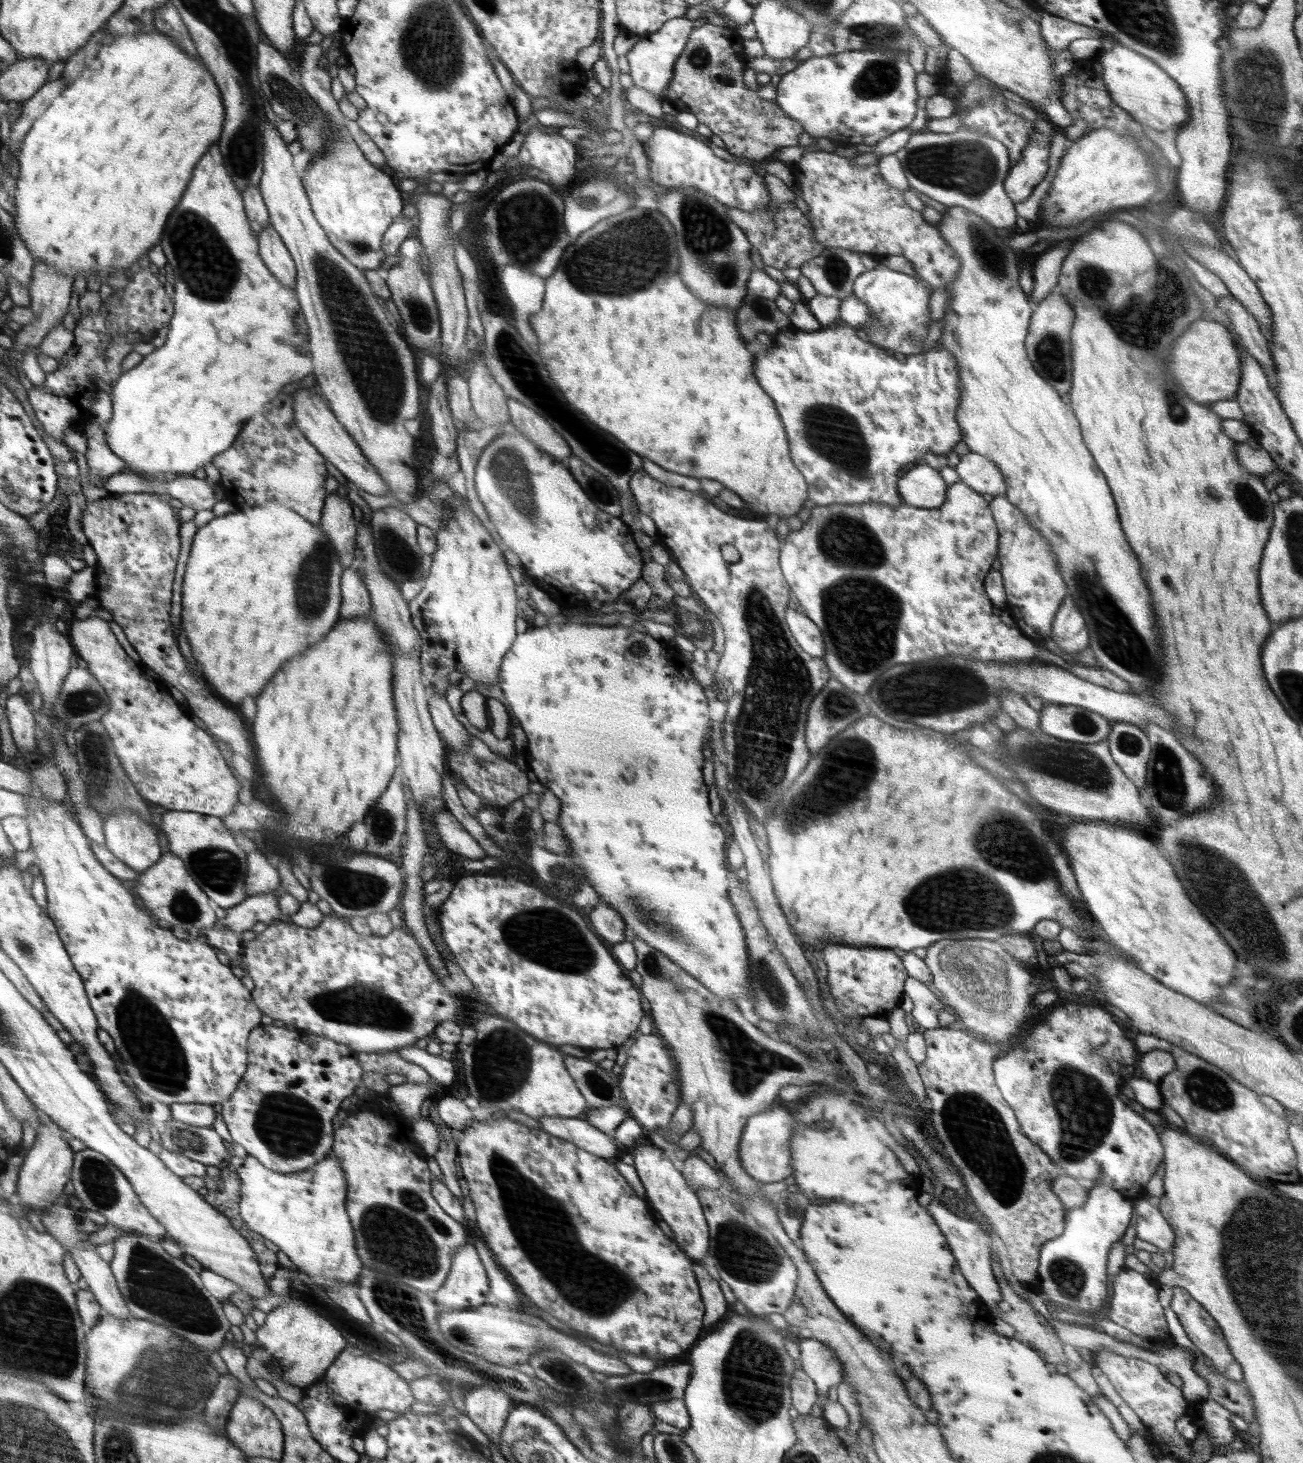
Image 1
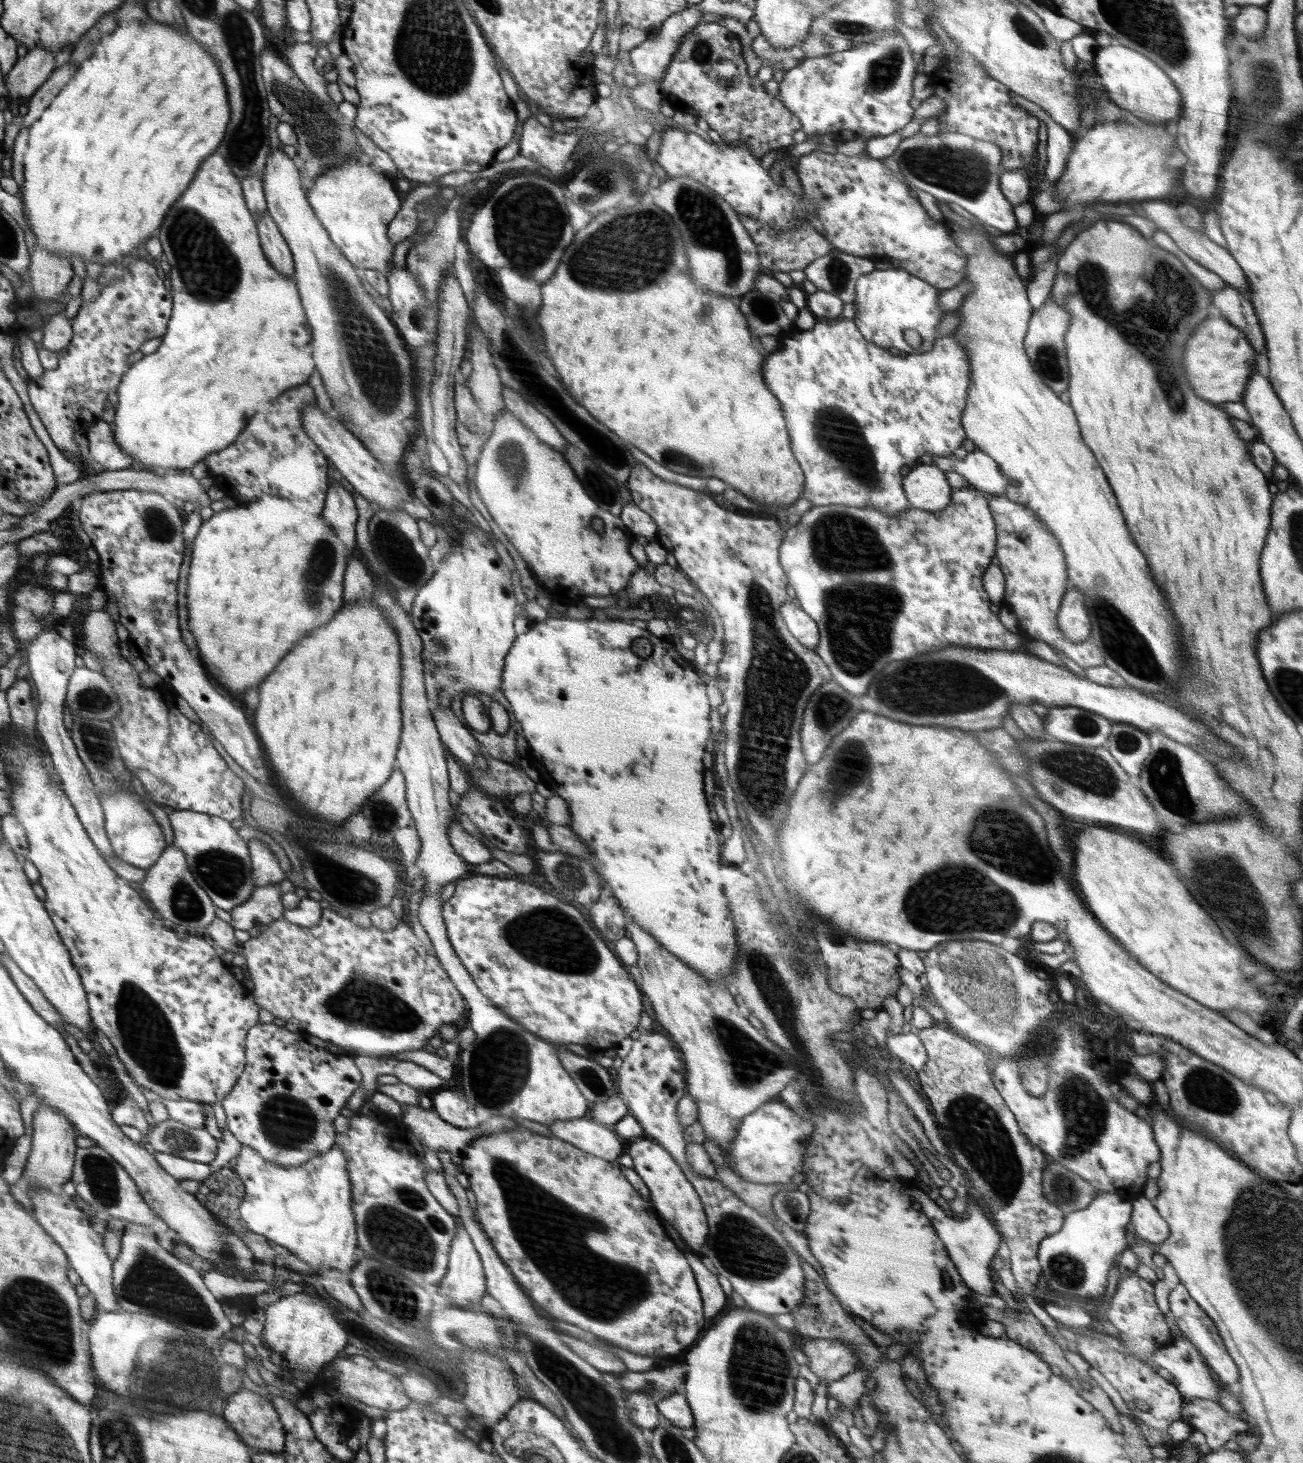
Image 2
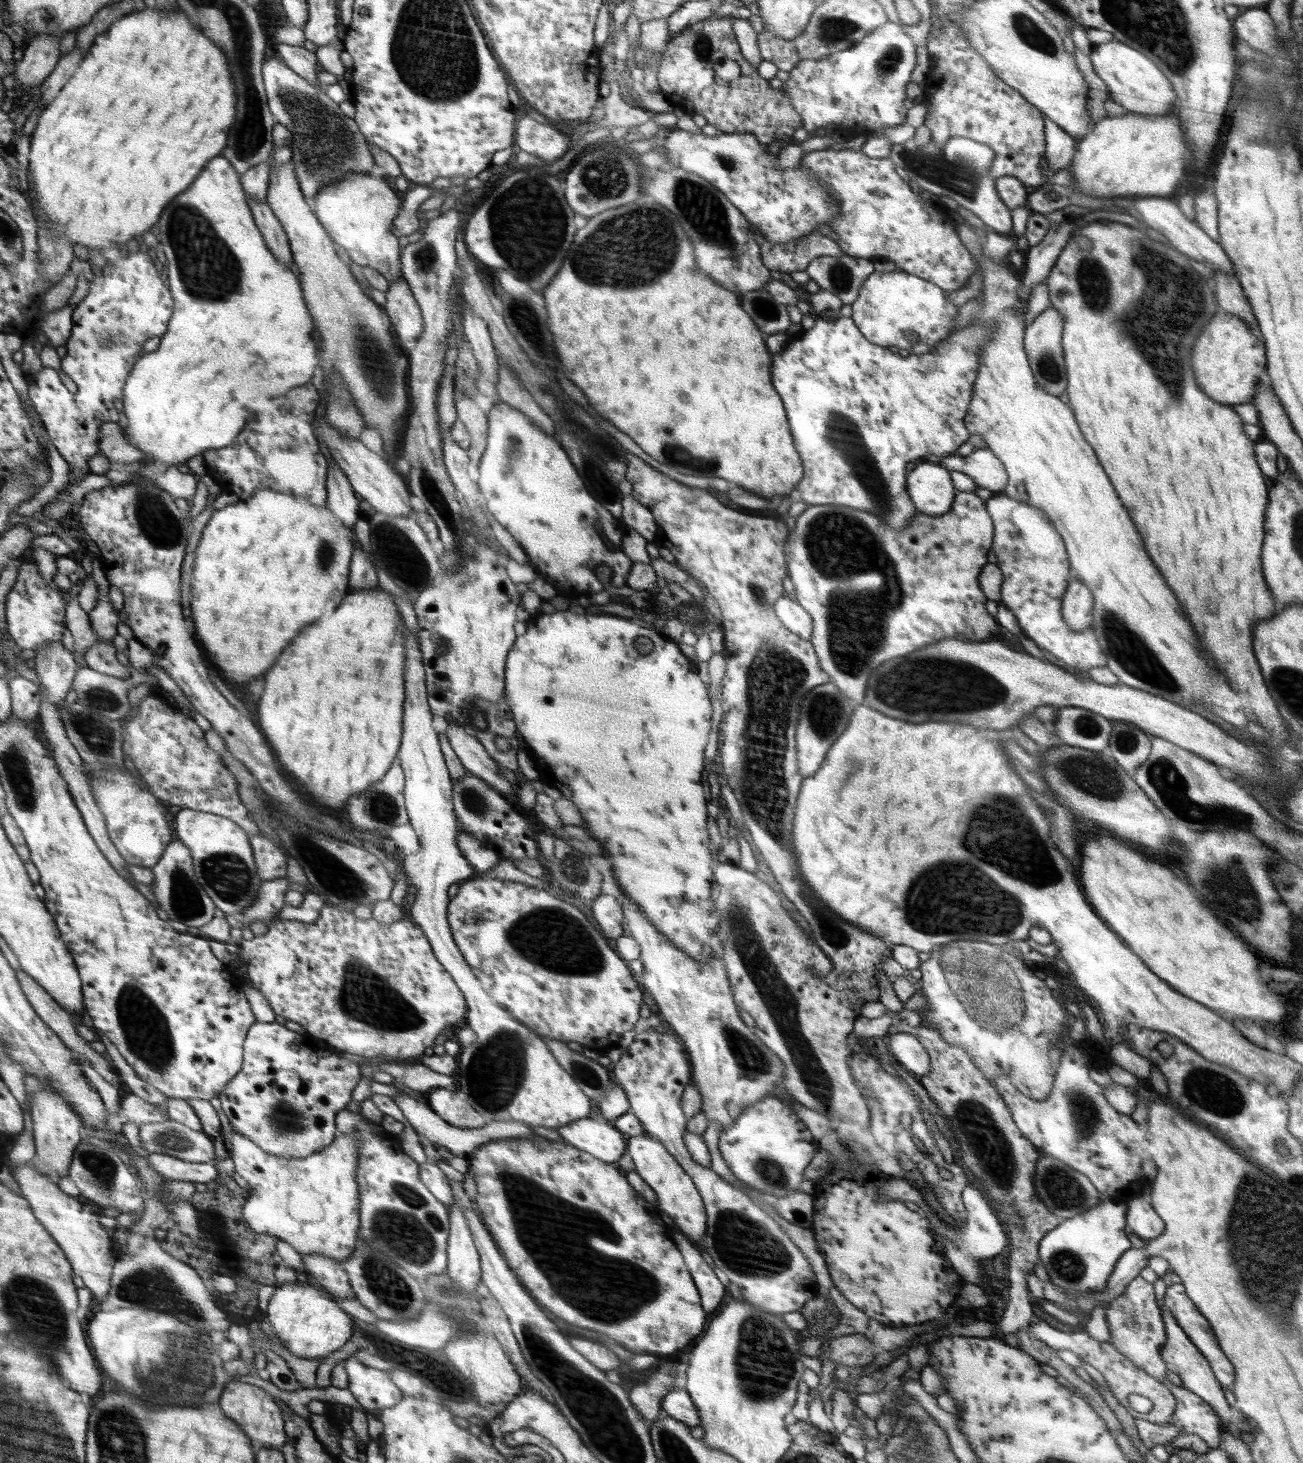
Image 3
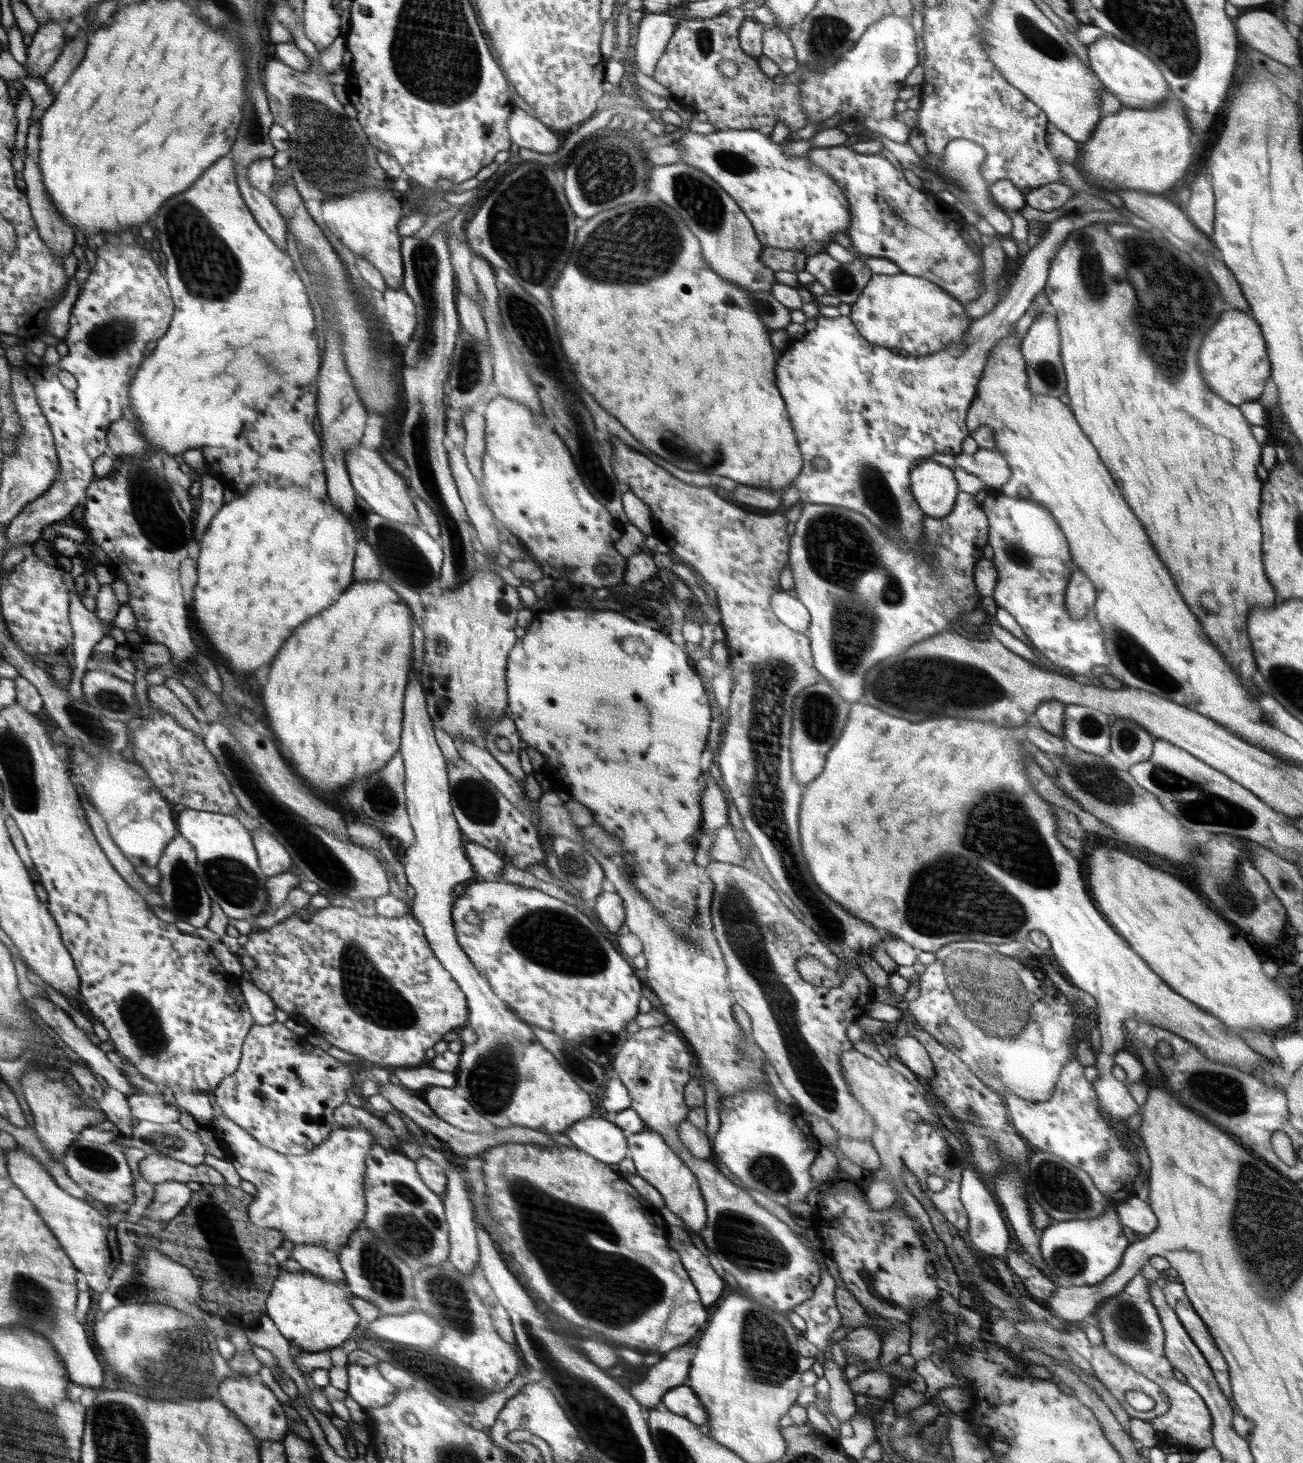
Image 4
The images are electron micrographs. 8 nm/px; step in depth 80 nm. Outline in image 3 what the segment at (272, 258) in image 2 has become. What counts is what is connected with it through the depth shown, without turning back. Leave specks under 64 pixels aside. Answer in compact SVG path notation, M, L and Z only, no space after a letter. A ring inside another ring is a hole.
M248 199L248 203L253 211L253 216L256 218L257 227L263 233L268 247L272 249L278 260L281 260L284 264L291 264L293 254L279 218L276 218L266 201L256 202L254 199Z

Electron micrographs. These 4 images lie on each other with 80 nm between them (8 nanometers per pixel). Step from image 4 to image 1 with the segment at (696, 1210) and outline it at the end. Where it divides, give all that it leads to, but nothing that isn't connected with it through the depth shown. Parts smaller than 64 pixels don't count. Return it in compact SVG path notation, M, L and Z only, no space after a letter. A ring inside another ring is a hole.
M650 1142L635 1148L634 1168L645 1188L646 1199L650 1201L660 1221L668 1228L681 1244L682 1252L693 1262L704 1262L709 1247L709 1226L697 1192L690 1188L682 1172L678 1171L664 1152Z

